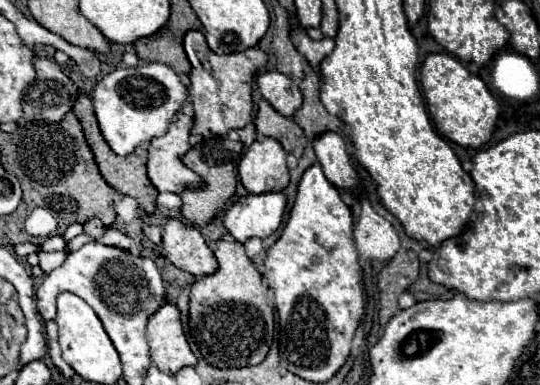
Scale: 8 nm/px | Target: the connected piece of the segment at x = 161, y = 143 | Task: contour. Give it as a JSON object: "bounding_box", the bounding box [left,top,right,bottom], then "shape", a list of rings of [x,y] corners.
{"bounding_box":[147,112,201,194],"shape":[[[177,112],[171,120],[169,130],[159,136],[153,138],[149,142],[149,162],[147,162],[147,176],[151,180],[151,184],[157,188],[157,192],[173,192],[173,194],[181,194],[187,188],[197,188],[201,186],[201,178],[197,178],[197,174],[193,174],[193,170],[189,170],[183,162],[181,156],[191,148],[189,144],[189,132],[191,132],[193,120],[189,116],[185,116],[183,112]]]}

